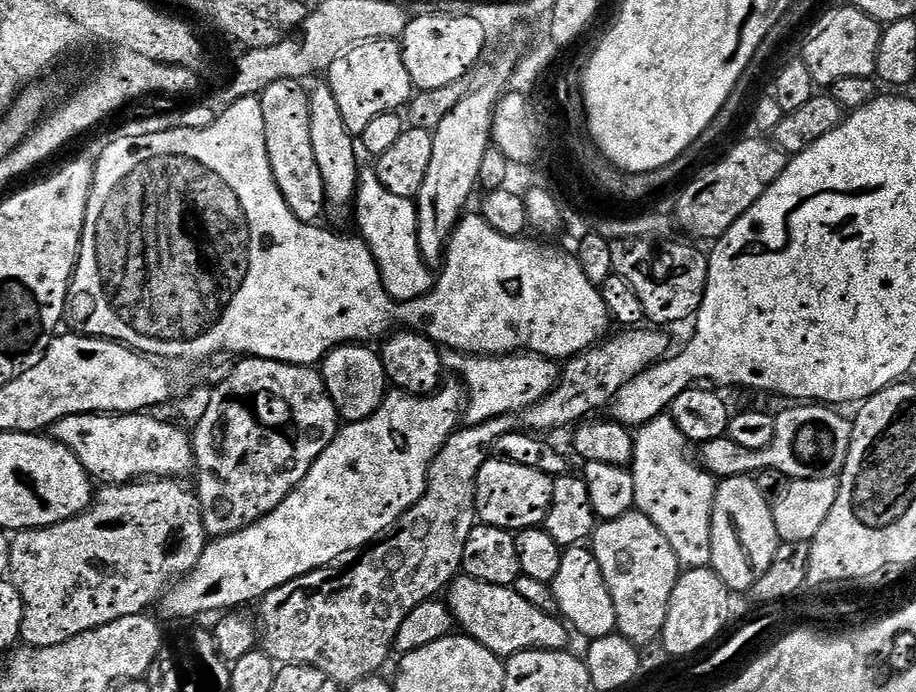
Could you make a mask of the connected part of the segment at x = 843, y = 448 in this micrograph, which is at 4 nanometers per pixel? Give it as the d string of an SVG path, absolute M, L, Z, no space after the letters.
M793 403L785 412L775 413L776 425L770 446L762 450L746 450L746 446L738 446L738 442L722 435L699 445L699 463L711 476L720 480L729 480L735 476L752 476L764 468L779 470L788 476L789 481L839 477L850 454L853 426L853 421L849 417L847 420L840 412L843 411L826 404Z

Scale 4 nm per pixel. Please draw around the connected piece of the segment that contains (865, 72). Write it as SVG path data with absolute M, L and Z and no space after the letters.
M851 6L832 8L814 20L807 25L808 37L805 38L798 56L804 61L806 70L810 70L810 78L814 78L816 85L831 86L842 78L875 77L878 42L882 31L882 25L877 20Z

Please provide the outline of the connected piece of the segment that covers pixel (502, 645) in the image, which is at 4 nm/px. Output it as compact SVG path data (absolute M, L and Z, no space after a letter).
M460 574L446 589L446 603L448 611L452 613L455 627L463 635L472 636L482 646L486 646L486 650L490 650L501 658L533 650L538 652L563 652L569 647L569 625L560 616L542 614L542 610L538 610L538 606L530 606L530 602L526 602L526 598L522 598L522 594L518 594L515 587L494 586L490 582L478 582L474 578Z

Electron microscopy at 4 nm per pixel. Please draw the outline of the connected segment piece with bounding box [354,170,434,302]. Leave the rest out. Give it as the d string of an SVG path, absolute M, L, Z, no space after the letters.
M364 170L360 183L356 186L354 220L360 227L359 235L368 244L376 265L380 267L380 277L388 297L397 302L422 298L434 287L434 272L422 258L418 246L418 218L416 205L398 194L390 194L386 186L376 177L375 171Z

